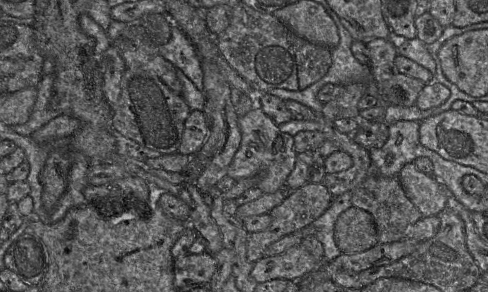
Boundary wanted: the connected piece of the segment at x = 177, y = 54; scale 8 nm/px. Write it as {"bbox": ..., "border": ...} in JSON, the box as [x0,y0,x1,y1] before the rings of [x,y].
{"bbox":[158,25,204,92],"border":[[[177,25],[172,26],[169,41],[158,46],[158,51],[166,60],[180,69],[202,92],[204,92],[203,70],[197,51]]]}

